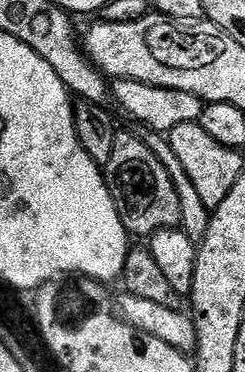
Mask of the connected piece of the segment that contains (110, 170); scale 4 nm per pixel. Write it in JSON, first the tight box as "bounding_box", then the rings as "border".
{"bounding_box":[103,132,181,239],"border":[[[118,132],[111,159],[107,159],[103,172],[111,199],[115,199],[119,219],[123,219],[123,227],[134,238],[148,239],[159,231],[180,226],[181,208],[175,183],[151,147],[147,147],[147,143],[143,143],[136,132]]]}

